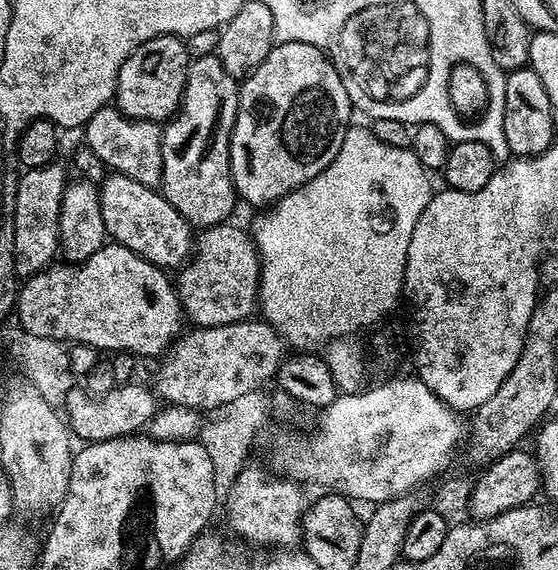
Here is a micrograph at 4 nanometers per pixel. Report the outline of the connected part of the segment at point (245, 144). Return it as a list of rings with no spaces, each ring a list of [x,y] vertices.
[[[276,42],[269,57],[257,65],[252,75],[242,80],[239,89],[239,108],[231,134],[229,161],[235,194],[240,200],[258,209],[267,209],[285,198],[290,191],[313,181],[337,157],[347,128],[352,126],[353,108],[345,93],[344,76],[331,63],[320,47],[308,43]]]

